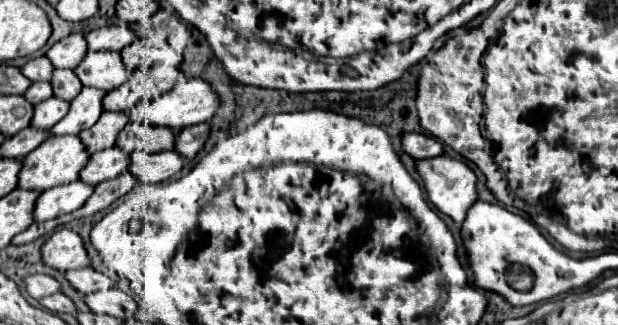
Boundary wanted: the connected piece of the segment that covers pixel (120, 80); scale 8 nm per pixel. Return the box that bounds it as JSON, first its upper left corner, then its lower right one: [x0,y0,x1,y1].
[76,52,128,92]

